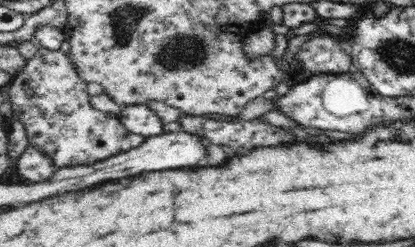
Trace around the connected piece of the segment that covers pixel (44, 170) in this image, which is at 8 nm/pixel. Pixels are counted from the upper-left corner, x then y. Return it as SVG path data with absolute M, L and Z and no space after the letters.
M28 145L26 152L20 155L17 160L17 176L20 180L30 180L30 182L42 182L48 180L54 172L56 167L50 161L48 155L40 153L36 148Z

